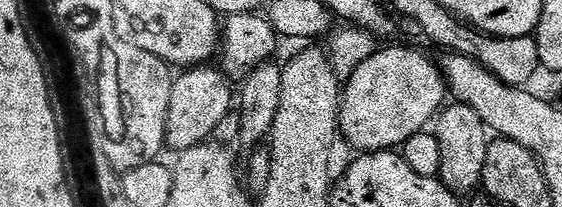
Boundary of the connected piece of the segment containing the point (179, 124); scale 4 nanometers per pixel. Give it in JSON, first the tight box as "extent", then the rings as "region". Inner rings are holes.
{"extent":[165,66,231,153],"region":[[[200,66],[181,72],[174,80],[171,100],[168,103],[168,118],[165,122],[167,146],[181,153],[207,142],[220,121],[231,112],[231,84],[221,70]]]}

